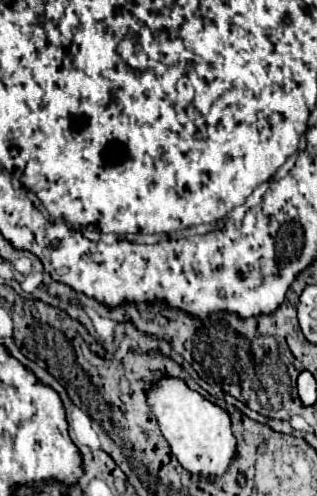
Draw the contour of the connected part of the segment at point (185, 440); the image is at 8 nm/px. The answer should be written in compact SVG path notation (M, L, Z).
M160 376L146 388L146 400L152 408L164 438L170 444L174 458L190 472L204 478L222 476L236 452L236 438L230 428L230 416L218 404L206 400L198 392L190 390L184 380L172 376Z

